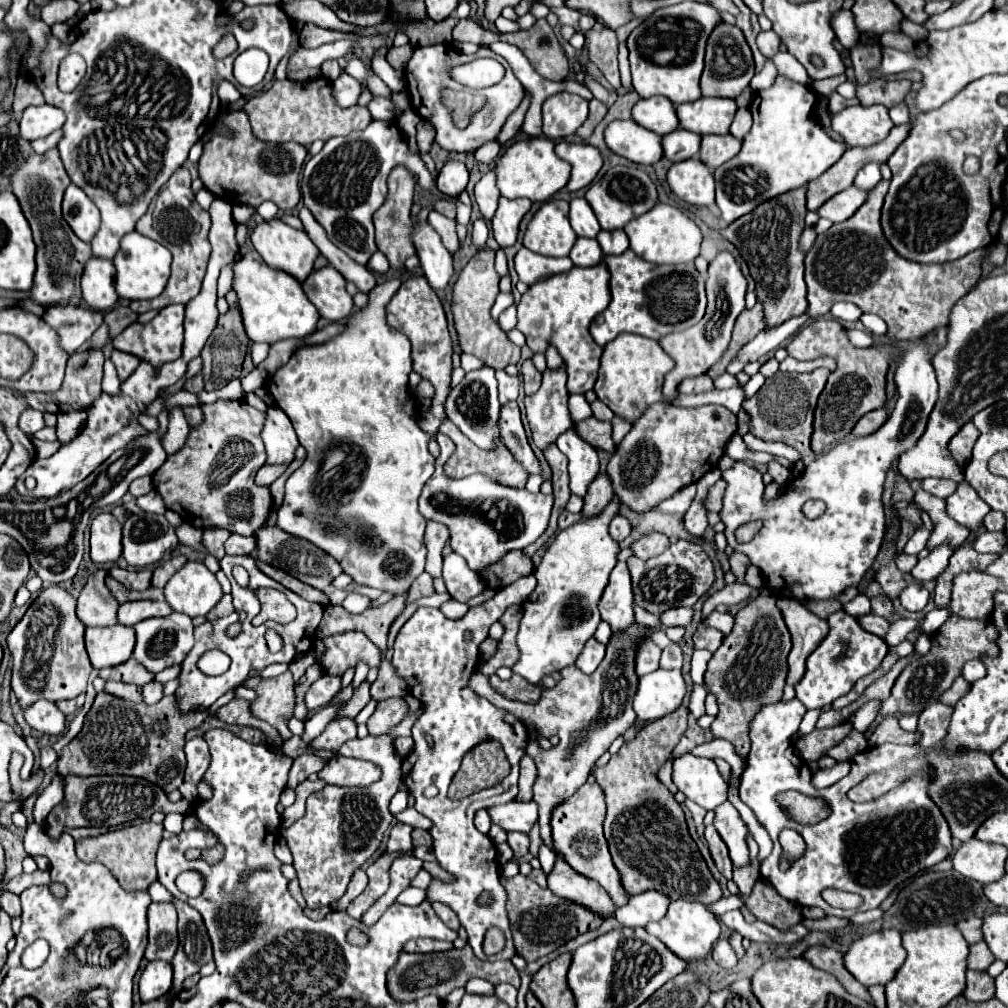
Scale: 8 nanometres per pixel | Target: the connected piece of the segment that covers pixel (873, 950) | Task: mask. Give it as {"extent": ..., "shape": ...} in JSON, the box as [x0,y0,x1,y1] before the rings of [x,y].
{"extent":[844,930,906,986],"shape":[[[882,930],[858,938],[844,954],[844,966],[852,976],[868,986],[890,982],[906,960],[898,930]]]}

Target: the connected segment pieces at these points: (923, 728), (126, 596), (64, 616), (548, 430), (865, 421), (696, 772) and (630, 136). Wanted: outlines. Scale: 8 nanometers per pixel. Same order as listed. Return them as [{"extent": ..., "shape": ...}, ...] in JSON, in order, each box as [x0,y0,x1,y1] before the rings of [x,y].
[{"extent":[918,700,952,748],"shape":[[[940,700],[930,704],[920,714],[920,722],[918,722],[918,730],[922,732],[920,746],[924,746],[924,748],[936,746],[946,736],[950,718],[952,718],[952,708],[948,704],[942,704]]]},{"extent":[106,578,130,604],"shape":[[[106,578],[106,586],[108,586],[108,590],[112,592],[112,596],[120,602],[120,604],[124,604],[124,602],[128,602],[130,600],[130,592],[118,582],[118,580],[114,580],[114,578]]]},{"extent":[8,586,92,710],"shape":[[[58,586],[44,588],[24,618],[8,634],[12,652],[12,690],[22,710],[36,700],[72,700],[86,692],[92,664],[84,648],[84,624],[76,616],[76,600]]]},{"extent":[526,364,570,450],"shape":[[[564,364],[556,370],[546,368],[540,390],[526,396],[526,418],[538,448],[544,450],[570,426],[568,396]]]},{"extent":[852,408,888,436],"shape":[[[886,408],[872,410],[872,412],[868,412],[866,416],[862,416],[862,418],[858,420],[858,424],[854,426],[852,434],[854,434],[854,436],[868,436],[868,434],[876,432],[876,430],[886,422],[886,418],[888,418]]]},{"extent":[672,754,728,810],"shape":[[[694,754],[676,758],[672,778],[678,790],[686,794],[686,798],[694,800],[706,810],[714,810],[726,800],[728,784],[710,758],[700,758]]]},{"extent":[604,120,662,164],"shape":[[[614,120],[606,132],[604,132],[604,138],[606,138],[606,144],[608,148],[618,154],[618,156],[624,156],[628,158],[630,162],[636,162],[636,164],[656,164],[660,158],[662,158],[662,136],[658,136],[656,132],[652,130],[646,130],[642,128],[638,122],[634,120]]]}]

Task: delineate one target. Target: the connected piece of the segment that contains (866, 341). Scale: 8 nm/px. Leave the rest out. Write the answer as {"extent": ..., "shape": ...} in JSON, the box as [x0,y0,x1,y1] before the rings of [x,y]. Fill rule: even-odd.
{"extent":[848,328,875,346],"shape":[[[852,328],[852,330],[848,330],[848,338],[850,338],[850,342],[852,342],[854,346],[872,346],[875,337],[870,336],[870,334],[864,332],[864,330]]]}

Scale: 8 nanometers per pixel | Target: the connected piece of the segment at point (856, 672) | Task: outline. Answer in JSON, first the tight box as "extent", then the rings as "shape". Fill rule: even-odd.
{"extent":[796,612,888,710],"shape":[[[836,612],[836,614],[828,616],[828,624],[830,624],[828,636],[808,656],[806,672],[804,672],[802,680],[796,684],[796,698],[810,710],[826,708],[836,698],[848,694],[852,690],[852,686],[856,684],[856,680],[874,672],[880,666],[882,658],[888,654],[888,644],[880,636],[874,636],[874,634],[866,632],[864,628],[860,628],[858,618],[854,618],[846,612]],[[840,654],[844,654],[844,658],[836,662],[836,656],[840,656]]]}

